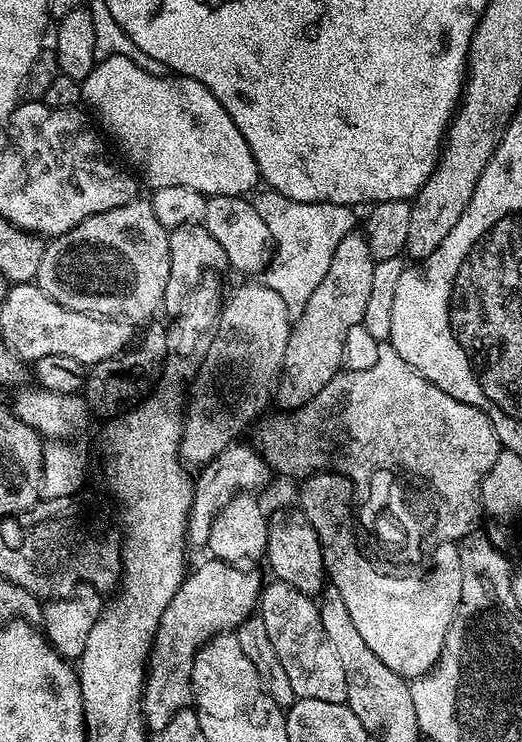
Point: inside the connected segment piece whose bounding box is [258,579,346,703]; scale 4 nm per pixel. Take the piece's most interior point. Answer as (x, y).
(293, 620)

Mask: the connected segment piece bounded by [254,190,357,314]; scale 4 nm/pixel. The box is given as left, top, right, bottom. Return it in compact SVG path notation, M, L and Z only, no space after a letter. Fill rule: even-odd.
M264 190L260 197L255 197L254 203L262 222L266 222L268 235L274 245L274 255L262 272L263 283L270 286L286 302L289 313L298 314L304 309L304 304L310 302L310 294L318 290L318 282L326 278L326 270L330 270L330 258L334 258L334 250L338 250L338 242L346 238L357 227L352 217L353 209L347 204L311 204L310 202L294 202L281 192Z

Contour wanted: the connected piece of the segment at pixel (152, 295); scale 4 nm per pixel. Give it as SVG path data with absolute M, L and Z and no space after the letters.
M137 198L126 206L98 212L78 222L78 226L61 236L53 236L44 245L42 262L34 281L54 302L70 310L89 312L91 316L111 316L129 322L147 321L161 311L166 282L170 279L169 229L158 222L154 210L147 199Z

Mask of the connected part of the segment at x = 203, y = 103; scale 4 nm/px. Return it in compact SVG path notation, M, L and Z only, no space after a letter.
M106 56L93 66L88 77L82 81L82 100L96 111L101 124L99 127L104 127L116 139L117 146L132 159L131 167L148 179L149 189L190 186L206 197L244 196L255 184L261 183L254 154L250 146L246 146L242 130L234 126L234 118L226 114L222 102L214 98L202 82L175 74L151 76L142 70L142 66L130 62L130 58Z

